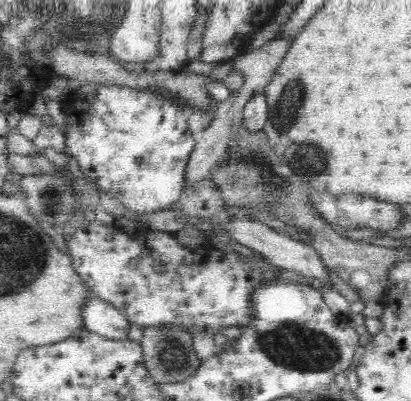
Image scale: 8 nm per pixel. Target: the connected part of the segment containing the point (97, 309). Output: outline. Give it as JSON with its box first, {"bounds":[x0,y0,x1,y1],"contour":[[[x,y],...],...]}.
{"bounds":[81,295,131,340],"contour":[[[92,295],[82,308],[81,316],[85,330],[105,339],[124,340],[127,338],[131,322],[111,303]]]}

